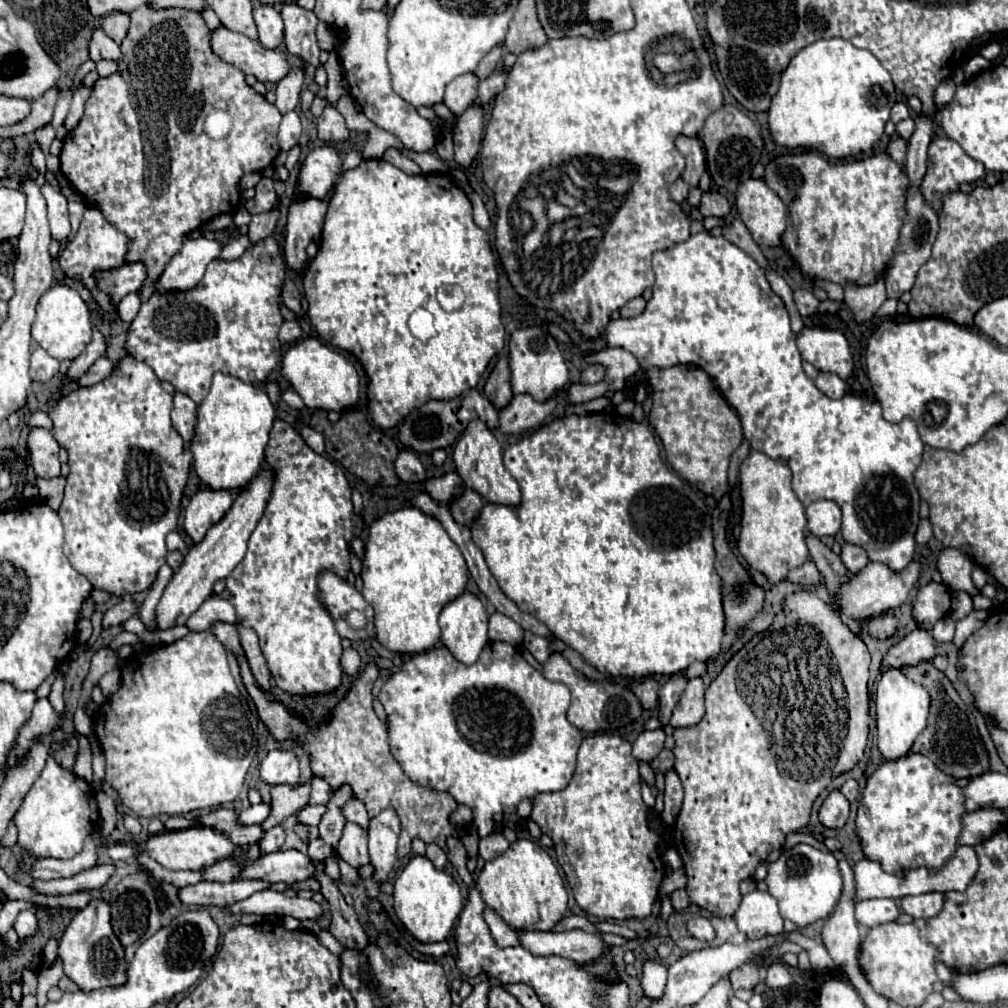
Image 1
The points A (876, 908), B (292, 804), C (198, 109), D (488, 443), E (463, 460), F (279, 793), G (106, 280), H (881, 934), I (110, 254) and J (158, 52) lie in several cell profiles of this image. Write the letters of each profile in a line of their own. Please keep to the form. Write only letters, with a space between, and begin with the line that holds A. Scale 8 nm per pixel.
A
B F
C J
D E
G
H
I

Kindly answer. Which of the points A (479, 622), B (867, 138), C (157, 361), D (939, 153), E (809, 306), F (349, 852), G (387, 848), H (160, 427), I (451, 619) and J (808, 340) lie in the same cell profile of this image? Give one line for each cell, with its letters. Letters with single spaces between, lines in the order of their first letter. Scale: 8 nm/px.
A I
B
C
D
E
F
G
H
J

